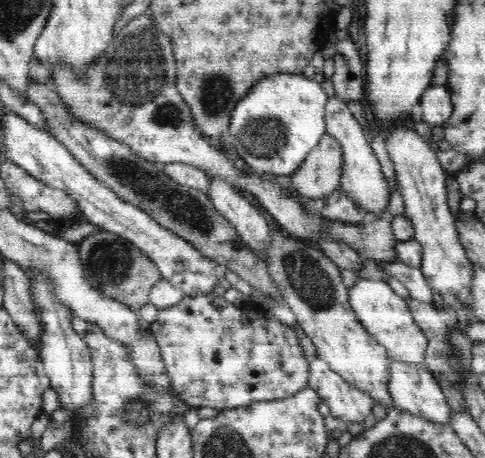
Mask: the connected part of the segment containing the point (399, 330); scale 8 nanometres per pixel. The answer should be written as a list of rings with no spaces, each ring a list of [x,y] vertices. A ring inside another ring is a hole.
[[[358,279],[349,289],[349,305],[352,306],[352,310],[368,334],[387,350],[390,359],[412,364],[424,362],[428,339],[414,322],[406,300],[400,297],[386,281]]]

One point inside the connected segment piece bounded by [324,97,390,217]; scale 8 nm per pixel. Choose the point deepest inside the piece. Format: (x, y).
(362, 179)

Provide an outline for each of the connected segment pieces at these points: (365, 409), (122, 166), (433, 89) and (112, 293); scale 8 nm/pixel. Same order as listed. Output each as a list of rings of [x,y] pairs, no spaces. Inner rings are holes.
[[[320,355],[309,362],[308,386],[329,406],[330,415],[342,421],[362,424],[372,412],[372,397],[334,372]]]
[[[31,80],[28,84],[28,99],[43,111],[52,136],[70,151],[82,167],[106,188],[110,188],[118,198],[149,214],[160,226],[187,240],[206,258],[235,272],[264,296],[274,299],[280,297],[279,290],[269,276],[268,265],[264,263],[266,259],[260,259],[258,254],[240,241],[236,227],[214,208],[205,192],[178,184],[162,172],[161,165],[138,157],[129,146],[124,146],[124,143],[116,142],[116,139],[108,138],[108,135],[97,133],[96,129],[82,125],[69,116],[61,99],[46,85]]]
[[[431,85],[420,98],[421,120],[432,126],[442,126],[453,113],[452,97],[446,86]]]
[[[102,230],[94,236],[82,239],[82,244],[77,244],[80,249],[80,258],[83,261],[86,279],[96,290],[107,298],[115,299],[134,311],[149,304],[149,292],[152,286],[163,278],[161,272],[152,259],[148,258],[134,243],[122,235]]]

